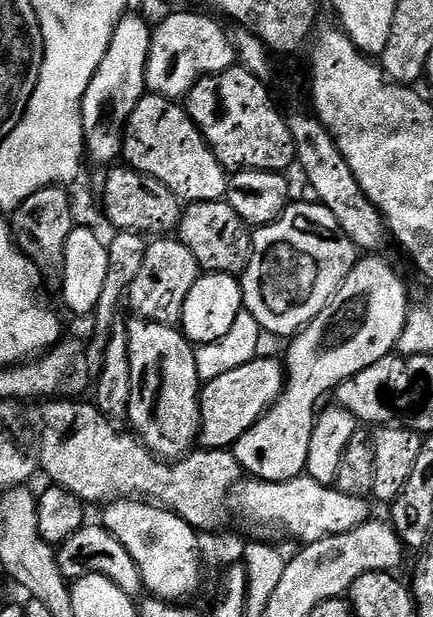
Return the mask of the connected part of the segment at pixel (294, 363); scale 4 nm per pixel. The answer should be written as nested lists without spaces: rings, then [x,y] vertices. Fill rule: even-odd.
[[[367,255],[356,260],[351,274],[343,280],[343,286],[329,299],[329,303],[313,318],[306,327],[290,338],[285,356],[285,384],[283,394],[274,405],[233,446],[234,452],[245,462],[245,469],[251,475],[277,475],[278,480],[288,481],[304,476],[309,459],[309,439],[313,439],[313,427],[317,416],[317,406],[323,396],[334,394],[342,381],[365,371],[382,357],[392,356],[401,339],[401,331],[407,322],[407,289],[395,269],[383,257]]]

